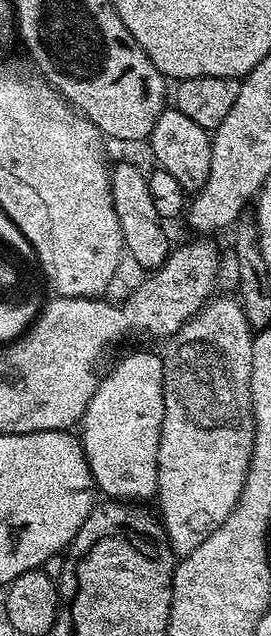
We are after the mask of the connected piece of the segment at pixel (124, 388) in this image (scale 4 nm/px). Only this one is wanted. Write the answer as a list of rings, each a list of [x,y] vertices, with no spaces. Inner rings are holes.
[[[159,355],[156,356],[124,356],[112,369],[108,372],[108,377],[101,379],[97,383],[94,394],[90,398],[90,402],[84,411],[82,421],[82,443],[84,453],[88,459],[88,465],[92,471],[92,481],[96,483],[97,489],[101,493],[105,492],[105,497],[111,498],[116,502],[144,502],[140,500],[153,499],[156,496],[156,463],[158,462],[158,438],[162,430],[162,414],[164,413],[164,375],[162,374],[163,359]]]

